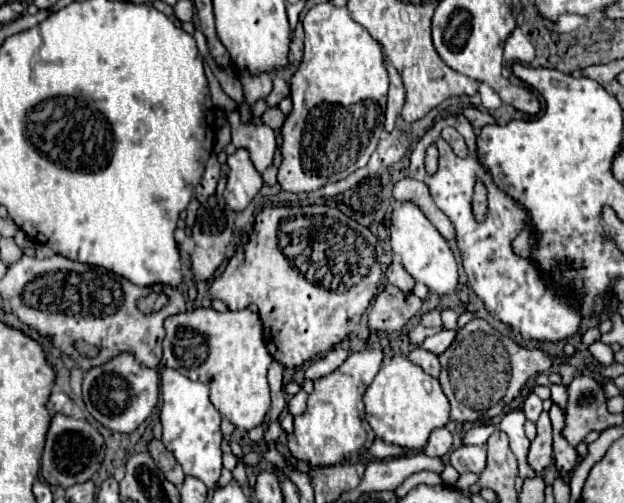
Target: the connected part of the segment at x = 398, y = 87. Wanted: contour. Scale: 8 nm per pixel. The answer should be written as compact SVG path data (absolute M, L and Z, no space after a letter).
M386 64L388 74L390 74L390 92L388 92L388 108L386 108L386 132L394 130L394 122L396 116L400 114L402 106L404 106L404 86L400 80L400 74L396 72L396 68L392 68L390 64Z

